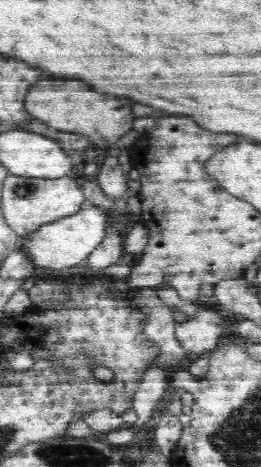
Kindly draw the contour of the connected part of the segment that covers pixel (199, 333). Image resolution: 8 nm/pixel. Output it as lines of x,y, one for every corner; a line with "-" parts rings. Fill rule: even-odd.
200,302
199,311
194,317
183,323
176,323
175,336
184,347
185,353
195,357
217,348
217,343
219,343
224,329
225,319
217,312
209,310
207,303

